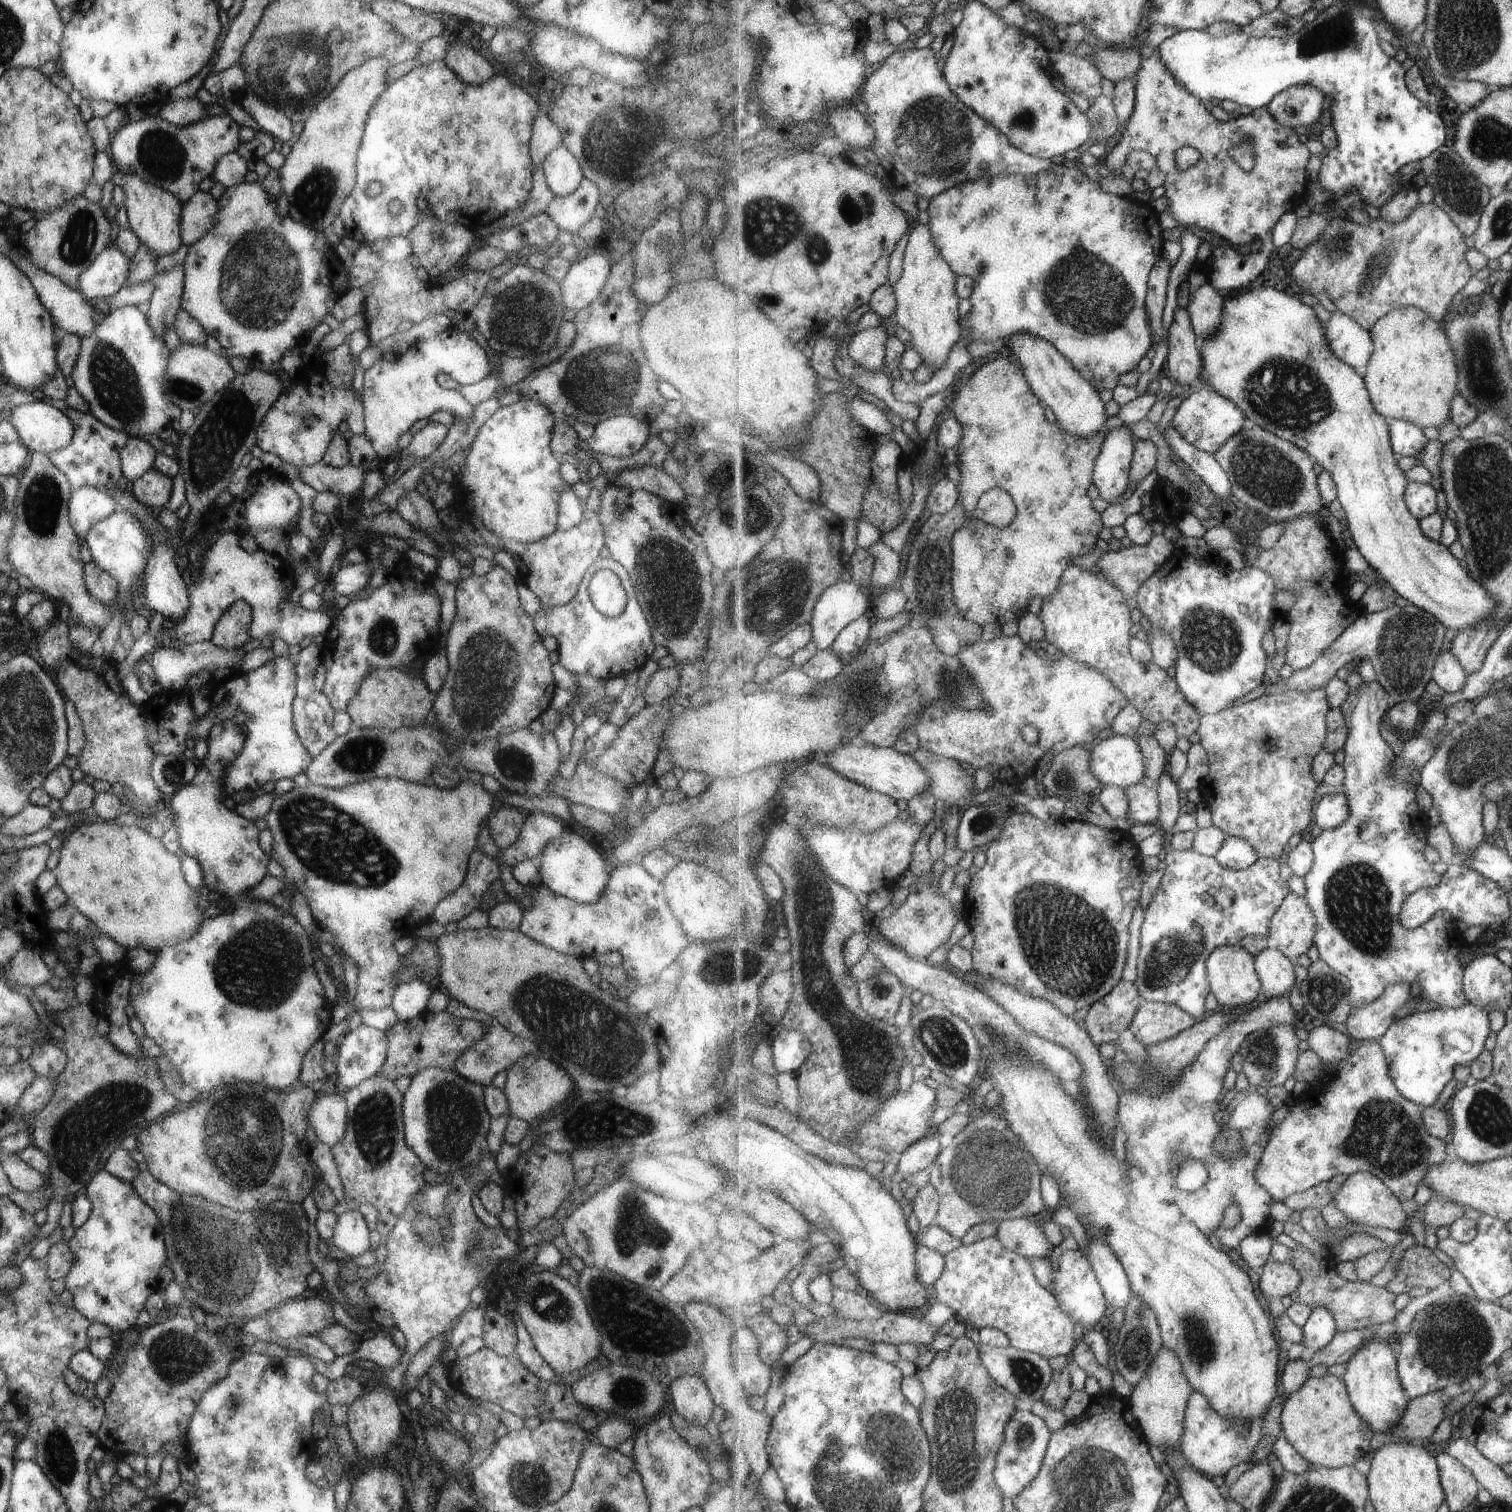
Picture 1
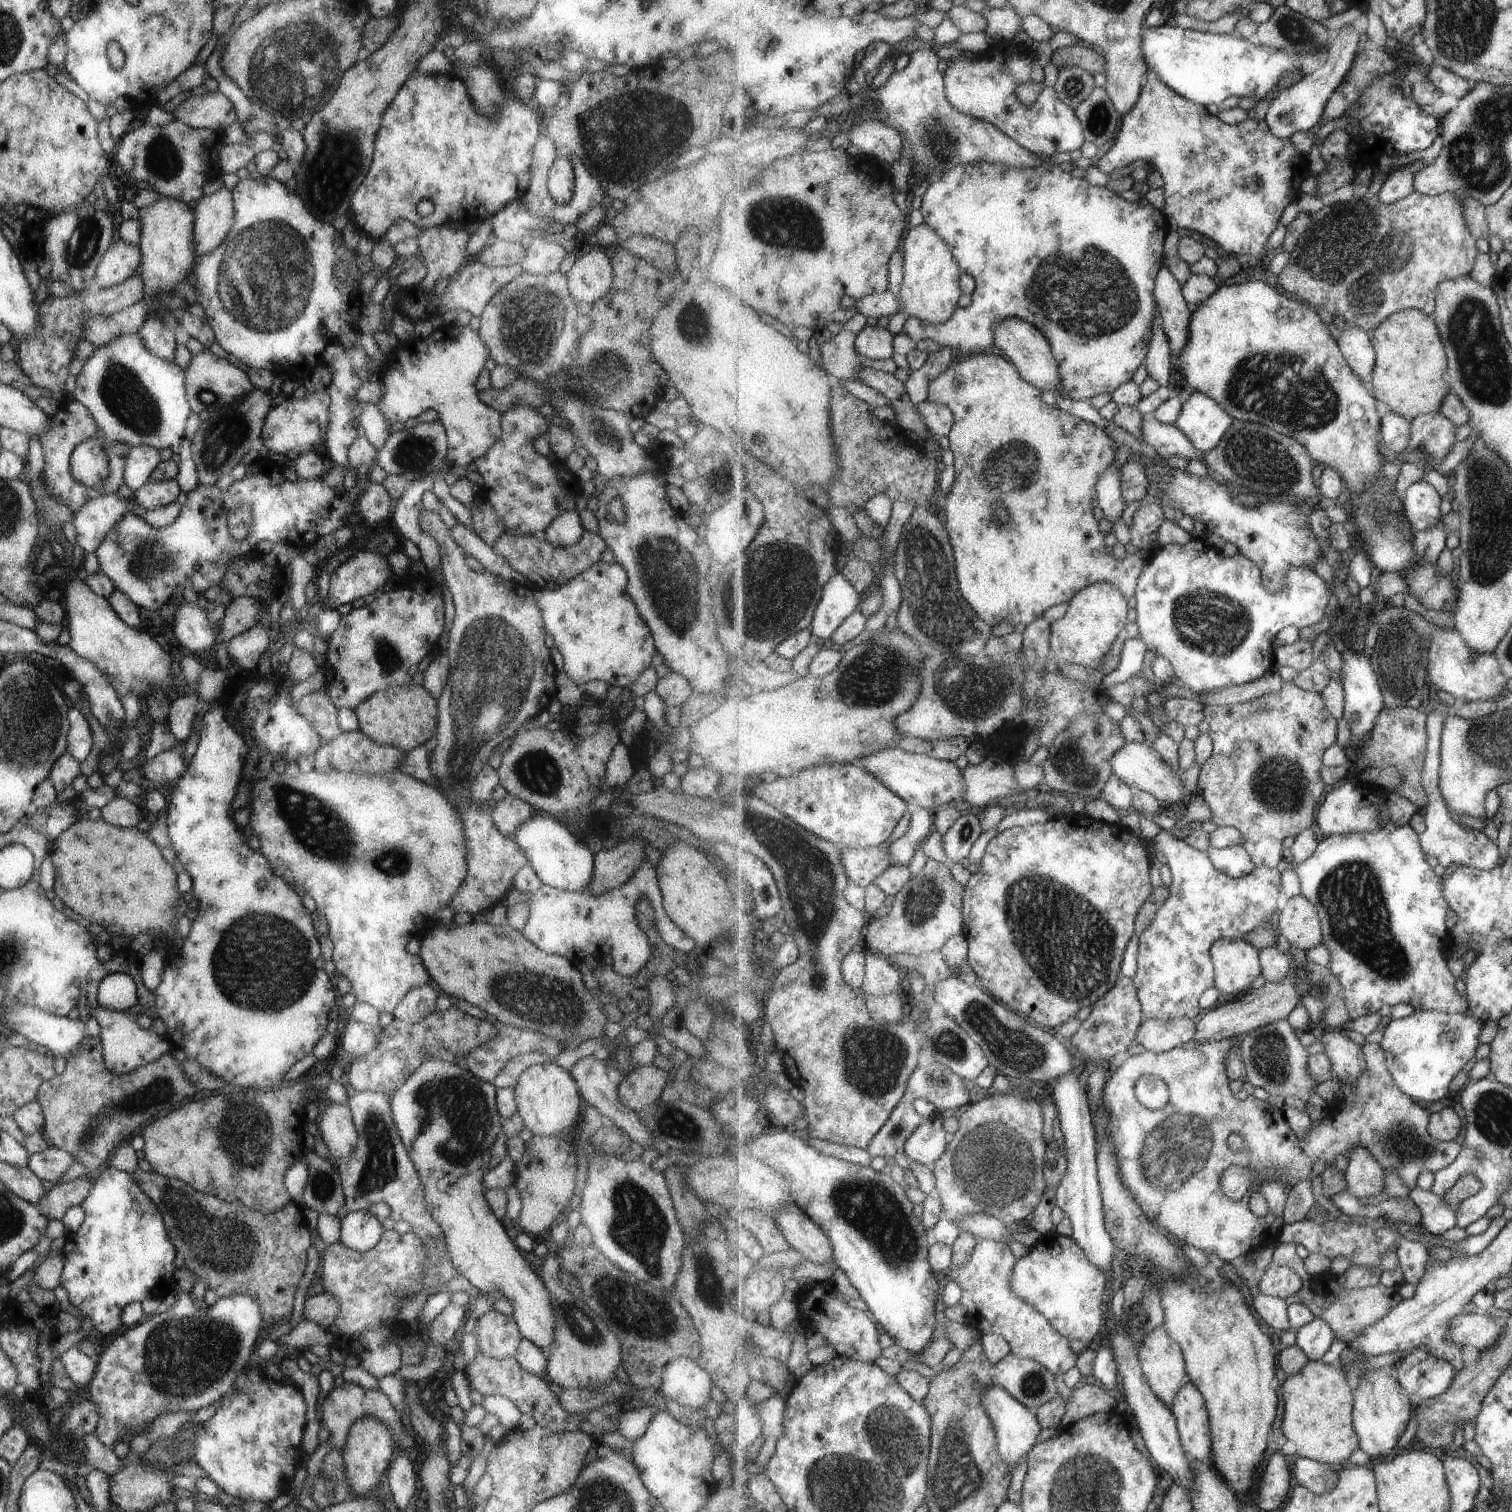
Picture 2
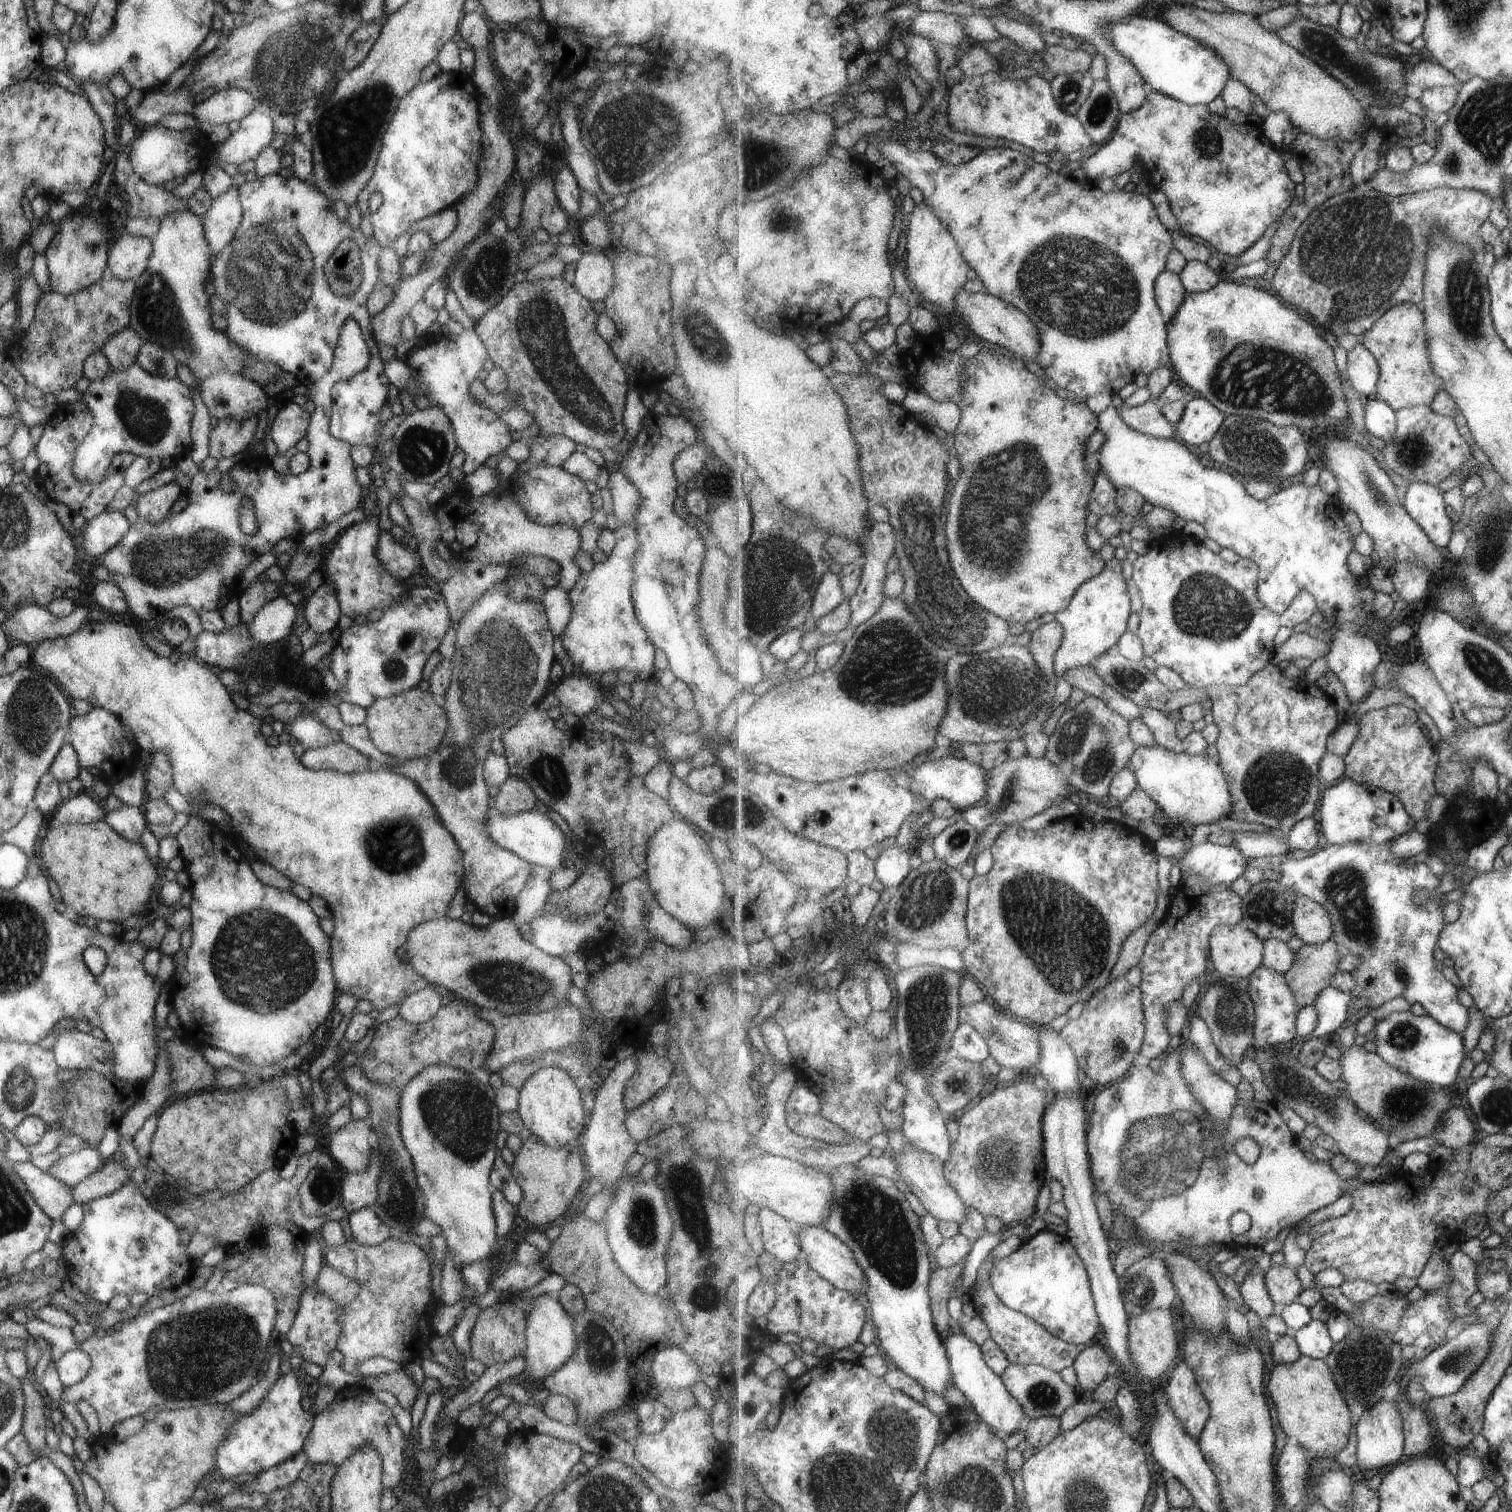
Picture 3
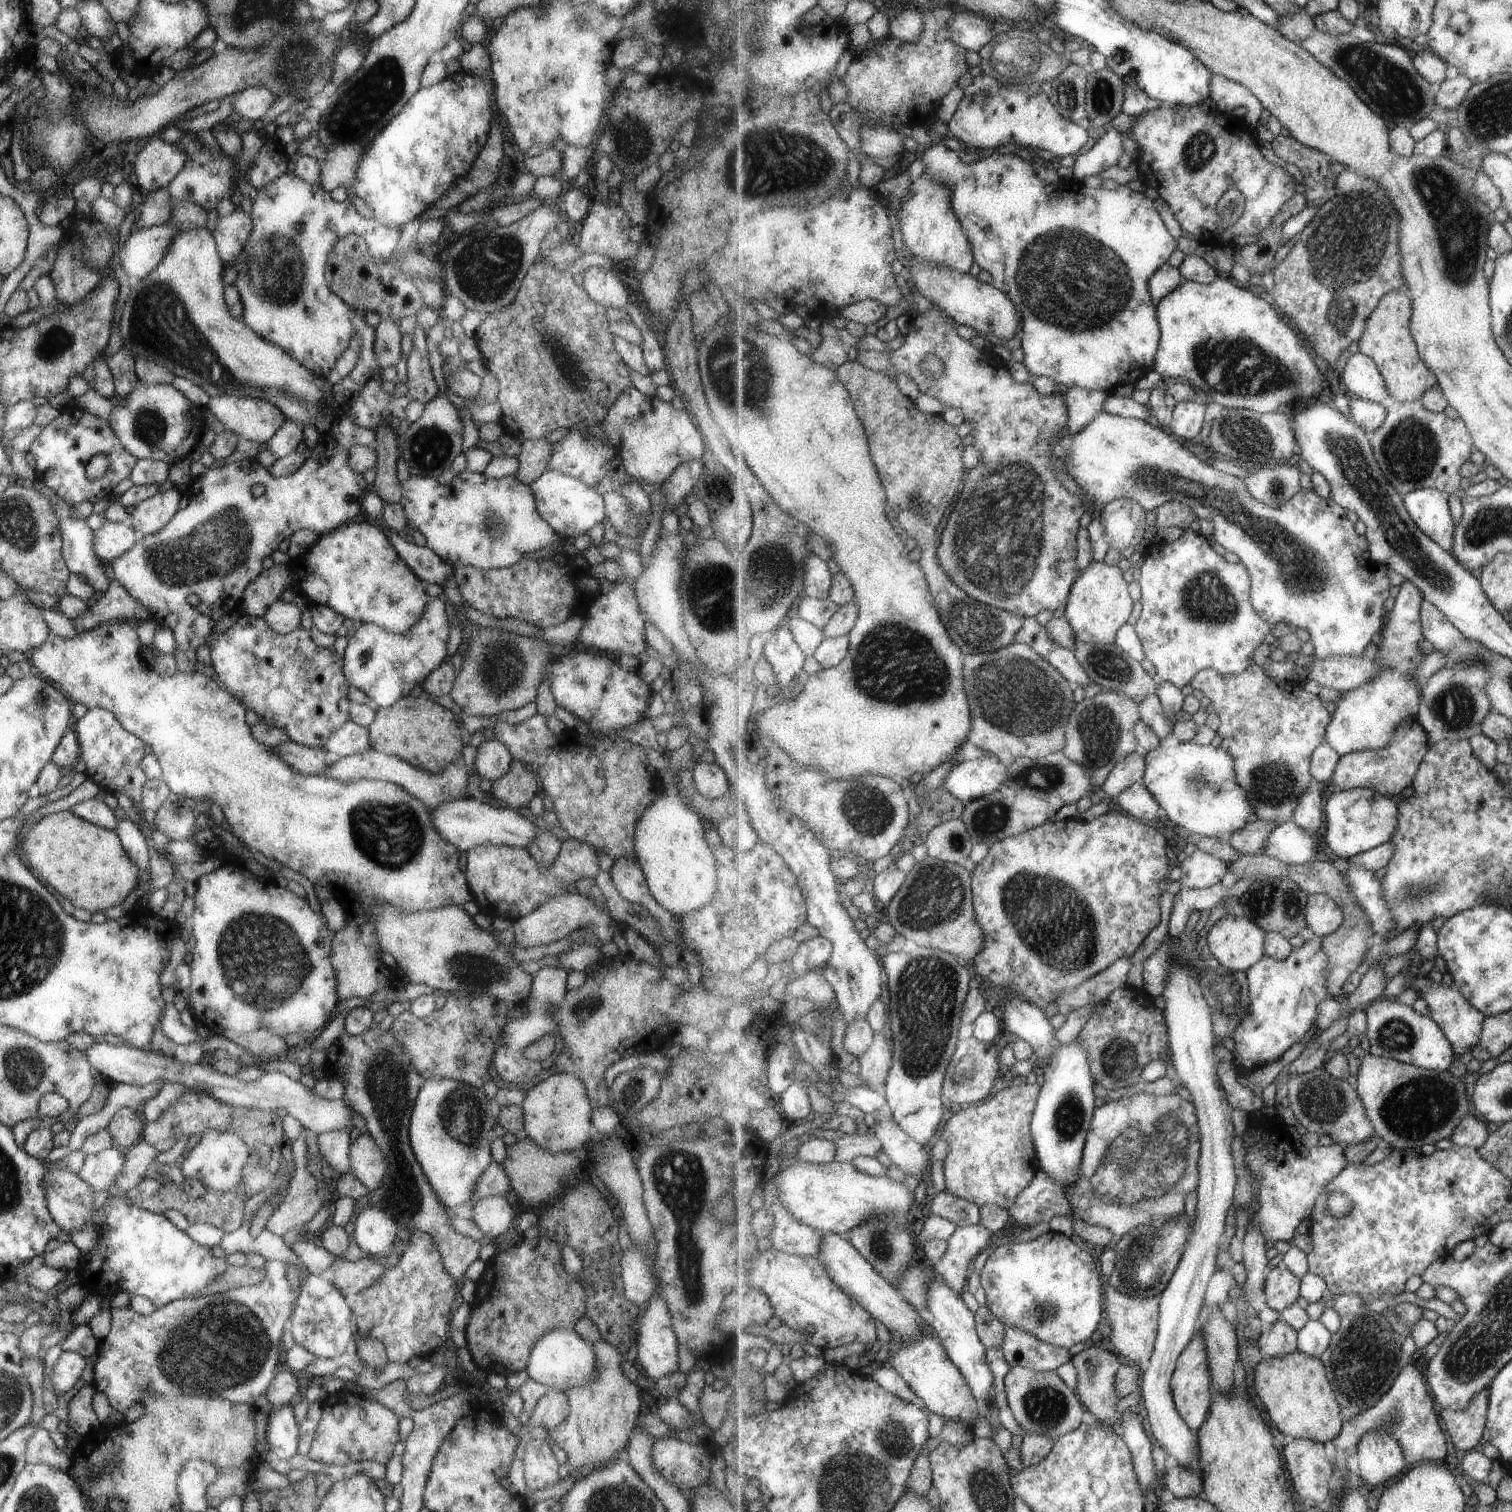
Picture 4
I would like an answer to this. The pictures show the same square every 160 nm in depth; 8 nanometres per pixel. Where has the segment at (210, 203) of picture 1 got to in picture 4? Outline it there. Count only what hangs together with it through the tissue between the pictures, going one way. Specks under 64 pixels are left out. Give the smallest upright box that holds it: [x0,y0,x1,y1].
[211,209,251,265]

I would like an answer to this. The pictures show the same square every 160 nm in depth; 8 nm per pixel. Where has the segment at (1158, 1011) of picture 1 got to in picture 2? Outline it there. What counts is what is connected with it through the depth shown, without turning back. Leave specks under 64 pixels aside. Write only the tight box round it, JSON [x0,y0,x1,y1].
[1136,1019,1196,1054]

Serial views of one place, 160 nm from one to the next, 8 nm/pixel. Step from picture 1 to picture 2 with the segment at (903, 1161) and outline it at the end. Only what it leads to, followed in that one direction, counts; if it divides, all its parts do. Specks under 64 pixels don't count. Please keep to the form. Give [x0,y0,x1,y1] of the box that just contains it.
[904,1113,951,1166]

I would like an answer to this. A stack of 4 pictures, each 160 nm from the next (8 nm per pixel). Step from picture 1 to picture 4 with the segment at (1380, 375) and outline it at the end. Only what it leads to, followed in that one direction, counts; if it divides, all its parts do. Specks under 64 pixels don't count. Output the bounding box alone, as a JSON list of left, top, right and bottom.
[1358,289,1449,413]

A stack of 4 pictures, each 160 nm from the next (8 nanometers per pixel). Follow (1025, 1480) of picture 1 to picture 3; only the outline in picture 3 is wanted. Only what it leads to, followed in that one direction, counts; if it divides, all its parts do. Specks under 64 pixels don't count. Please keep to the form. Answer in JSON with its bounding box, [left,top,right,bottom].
[944,1321,1027,1437]

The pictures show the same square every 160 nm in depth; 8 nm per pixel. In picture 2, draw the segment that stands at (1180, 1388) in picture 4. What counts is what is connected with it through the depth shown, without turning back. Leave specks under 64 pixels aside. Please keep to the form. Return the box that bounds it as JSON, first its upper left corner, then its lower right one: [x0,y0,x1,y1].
[1170,1380,1213,1463]

